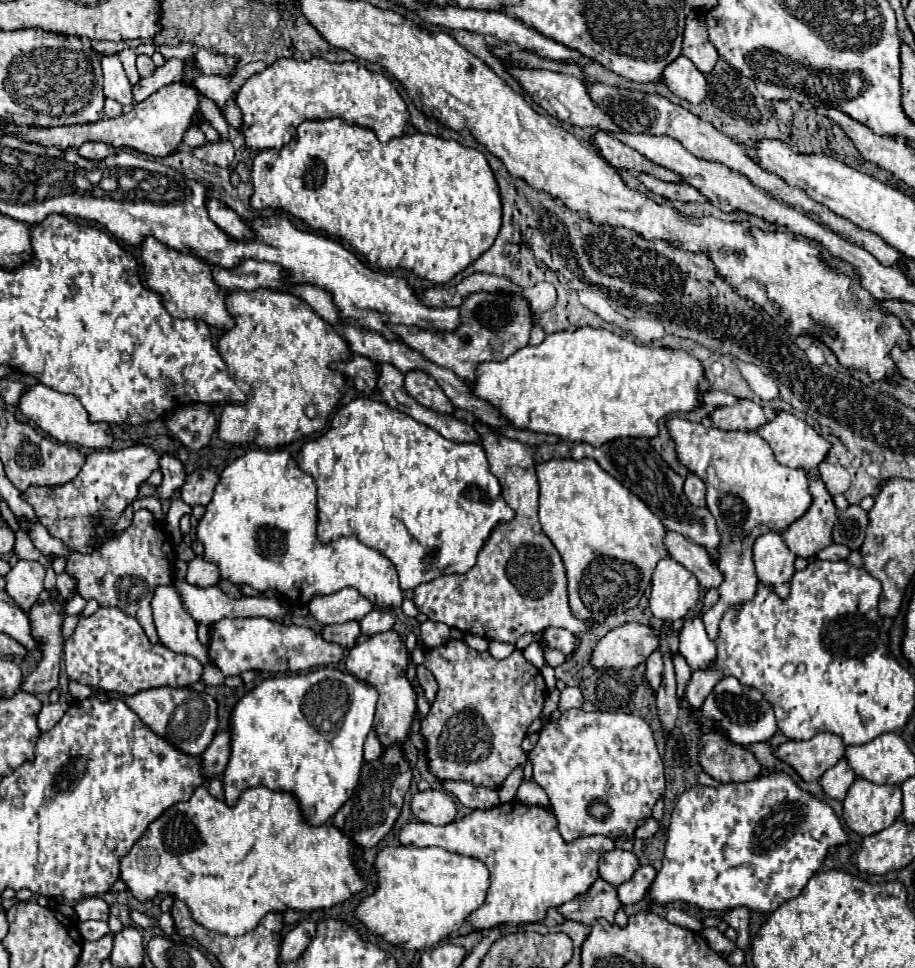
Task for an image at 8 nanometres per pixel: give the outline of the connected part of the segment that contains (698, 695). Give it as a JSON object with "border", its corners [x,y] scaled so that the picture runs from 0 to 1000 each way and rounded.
{"border":[[[781,687],[773,693],[757,693],[755,704],[751,706],[751,712],[749,712],[749,718],[746,718],[746,724],[751,726],[751,730],[757,732],[757,735],[764,735],[768,730],[773,718],[786,706],[786,701],[788,701],[788,697],[786,697]]]}

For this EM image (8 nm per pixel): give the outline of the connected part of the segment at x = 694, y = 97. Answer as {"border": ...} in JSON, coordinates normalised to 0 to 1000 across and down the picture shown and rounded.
{"border":[[[740,59],[727,73],[725,86],[736,94],[736,98],[762,108],[768,104],[773,96],[770,77],[760,71],[760,67],[751,59]]]}

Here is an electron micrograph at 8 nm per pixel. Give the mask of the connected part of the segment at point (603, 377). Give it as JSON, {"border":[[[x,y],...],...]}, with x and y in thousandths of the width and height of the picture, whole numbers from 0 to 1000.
{"border":[[[635,338],[626,344],[602,344],[591,356],[576,356],[550,375],[534,373],[523,377],[517,404],[521,410],[543,420],[565,443],[578,443],[598,449],[602,447],[617,456],[639,456],[655,462],[663,456],[683,451],[718,451],[722,431],[729,431],[738,425],[760,425],[766,420],[768,394],[768,377],[744,361],[701,356],[663,340]]]}

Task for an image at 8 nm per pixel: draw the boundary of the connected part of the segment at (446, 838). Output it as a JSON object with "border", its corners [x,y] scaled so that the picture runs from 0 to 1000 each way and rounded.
{"border":[[[567,827],[548,830],[539,836],[521,836],[504,848],[489,852],[445,850],[436,861],[438,873],[484,875],[495,881],[523,885],[537,898],[537,918],[528,939],[515,943],[510,954],[523,962],[543,956],[591,954],[598,939],[611,937],[644,920],[655,908],[655,885],[672,877],[666,865],[635,865],[620,873],[611,858],[607,842],[598,834],[572,832]]]}

